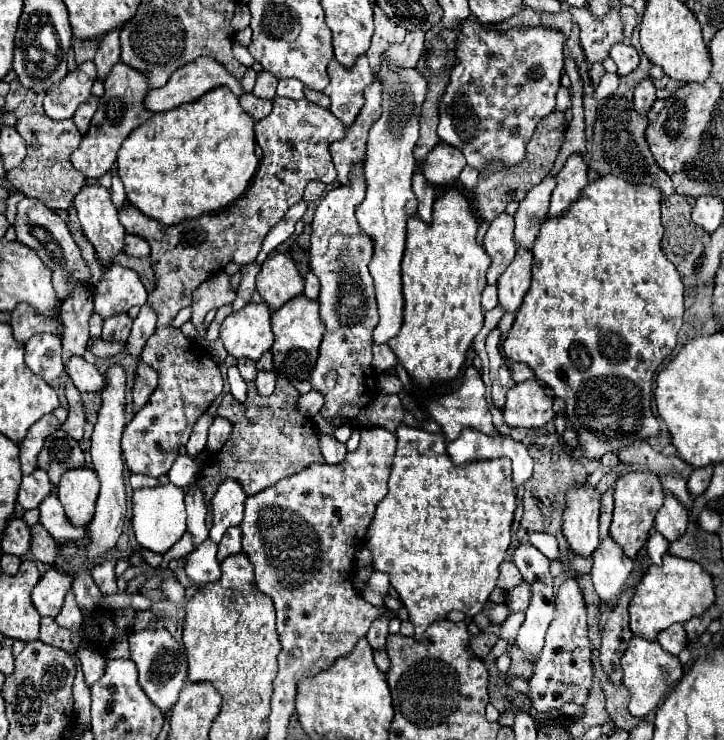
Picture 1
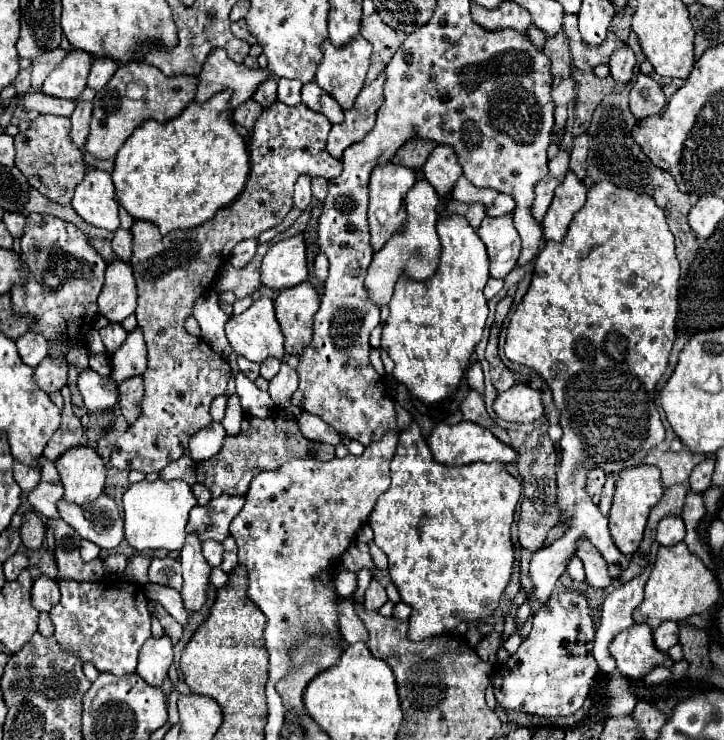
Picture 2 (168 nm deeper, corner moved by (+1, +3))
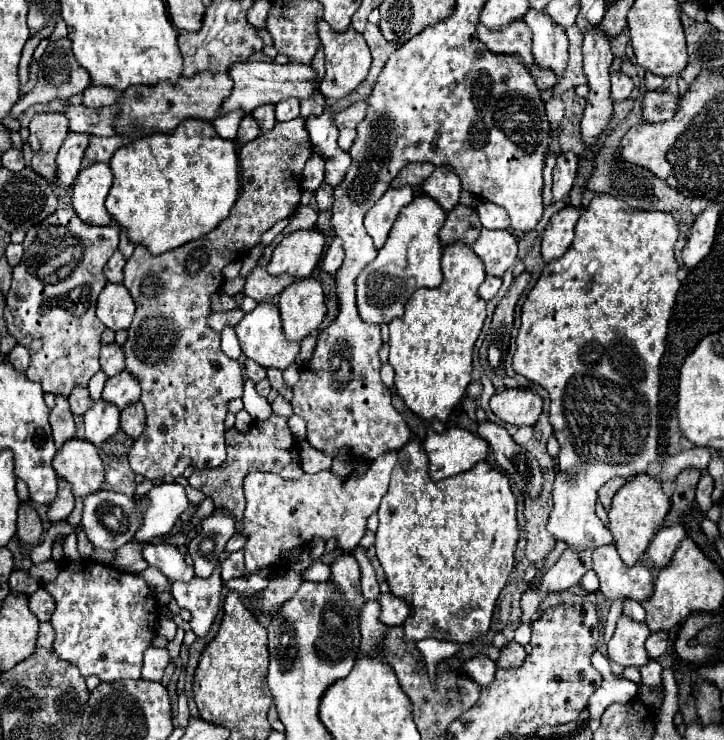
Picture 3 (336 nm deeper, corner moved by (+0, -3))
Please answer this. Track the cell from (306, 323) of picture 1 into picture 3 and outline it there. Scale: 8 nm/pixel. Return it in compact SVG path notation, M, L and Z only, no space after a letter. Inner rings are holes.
M314 278L296 280L280 294L278 308L282 316L284 336L288 340L302 342L312 330L320 326L326 316L324 290Z

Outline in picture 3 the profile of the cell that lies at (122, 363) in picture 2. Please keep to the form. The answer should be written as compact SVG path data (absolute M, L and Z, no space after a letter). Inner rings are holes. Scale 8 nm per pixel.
M124 370L120 372L120 376L112 376L106 380L102 400L116 404L120 410L124 410L140 400L140 384L132 378L128 370Z

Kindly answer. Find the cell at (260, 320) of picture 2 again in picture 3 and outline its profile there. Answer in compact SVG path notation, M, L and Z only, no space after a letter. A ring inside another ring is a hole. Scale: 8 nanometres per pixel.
M258 304L252 312L248 312L236 324L234 330L238 334L242 352L250 360L258 362L264 368L280 368L280 370L286 370L294 362L294 358L298 356L298 352L300 352L300 344L290 342L290 340L284 338L284 330L282 330L282 320L280 320L280 314L278 314L278 306L274 306L274 304Z

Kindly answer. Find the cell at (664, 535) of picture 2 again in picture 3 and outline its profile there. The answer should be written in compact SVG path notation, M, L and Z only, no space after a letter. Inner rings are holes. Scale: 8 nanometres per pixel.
M680 524L660 528L648 546L648 556L650 556L650 562L654 564L654 568L664 568L672 560L678 544L684 538L686 538L686 530Z

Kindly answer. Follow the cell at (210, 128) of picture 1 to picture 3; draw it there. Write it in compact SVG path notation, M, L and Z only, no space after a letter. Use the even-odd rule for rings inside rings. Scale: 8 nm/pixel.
M184 120L172 132L154 132L144 140L136 140L136 144L120 146L110 160L110 168L114 184L106 198L106 210L112 220L126 230L126 236L134 246L142 244L152 254L174 250L212 232L224 218L228 218L230 208L240 194L236 146L232 140L220 138L212 122L204 120Z

